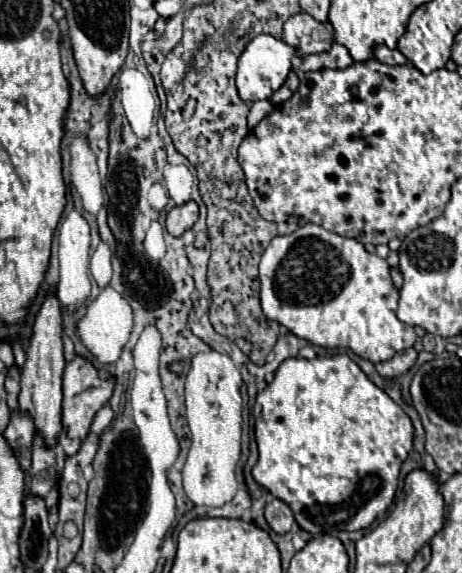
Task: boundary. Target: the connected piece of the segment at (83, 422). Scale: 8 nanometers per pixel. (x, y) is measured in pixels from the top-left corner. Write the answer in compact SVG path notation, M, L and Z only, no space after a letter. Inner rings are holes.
M76 356L72 362L66 364L64 376L62 376L62 394L64 394L64 400L62 400L62 432L58 436L58 444L62 446L66 456L72 456L72 454L78 452L80 444L88 436L92 418L110 400L112 390L114 390L114 378L100 378L96 368L88 360Z

